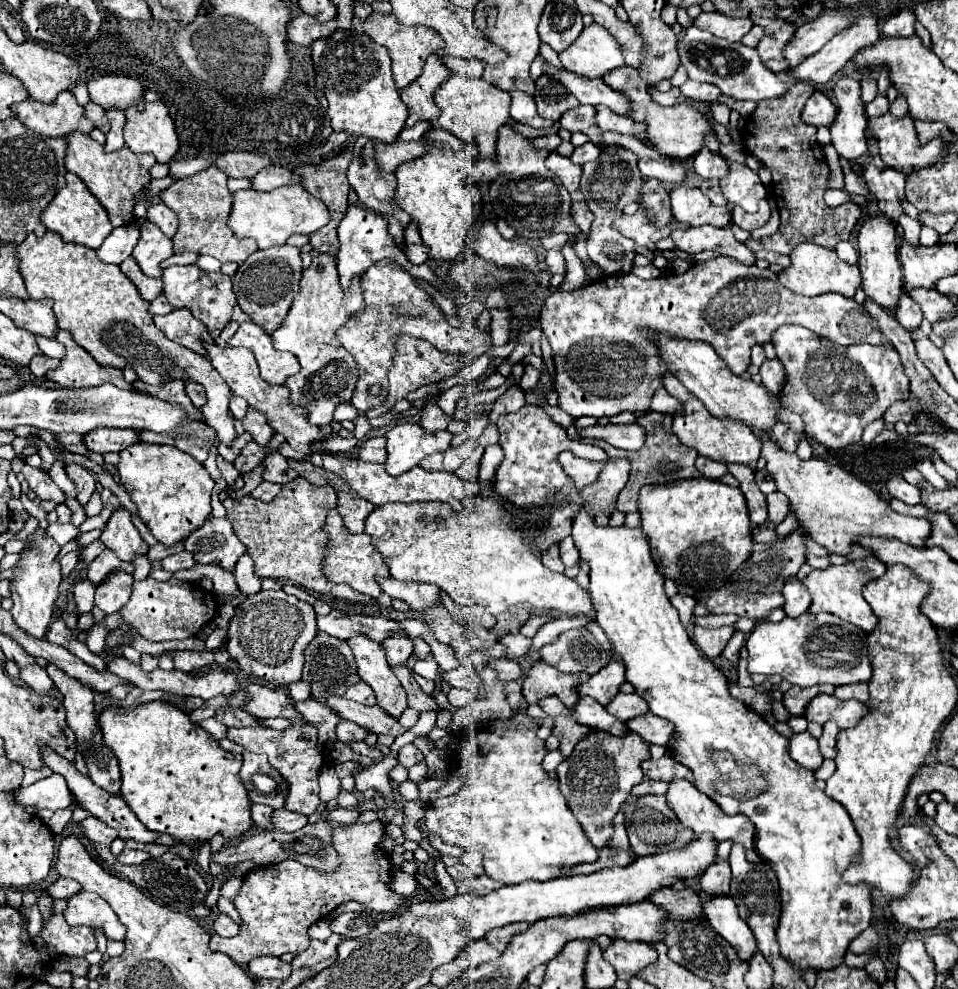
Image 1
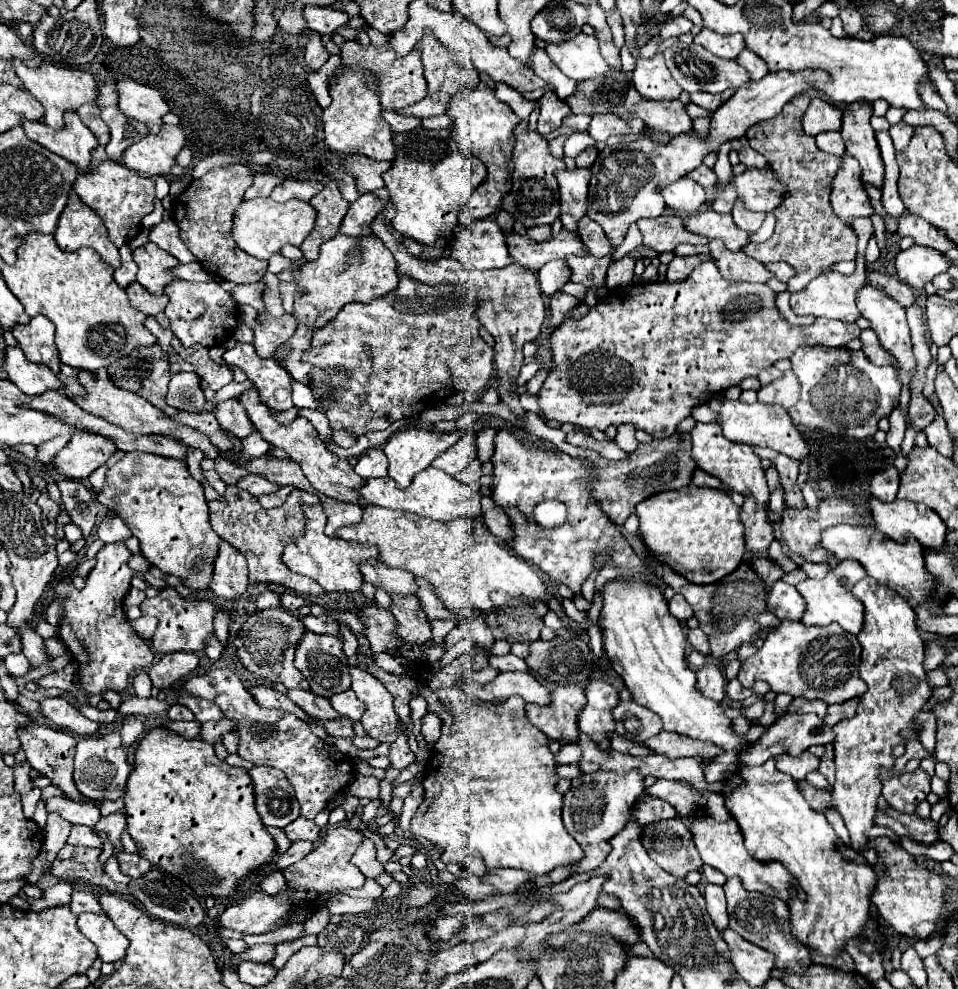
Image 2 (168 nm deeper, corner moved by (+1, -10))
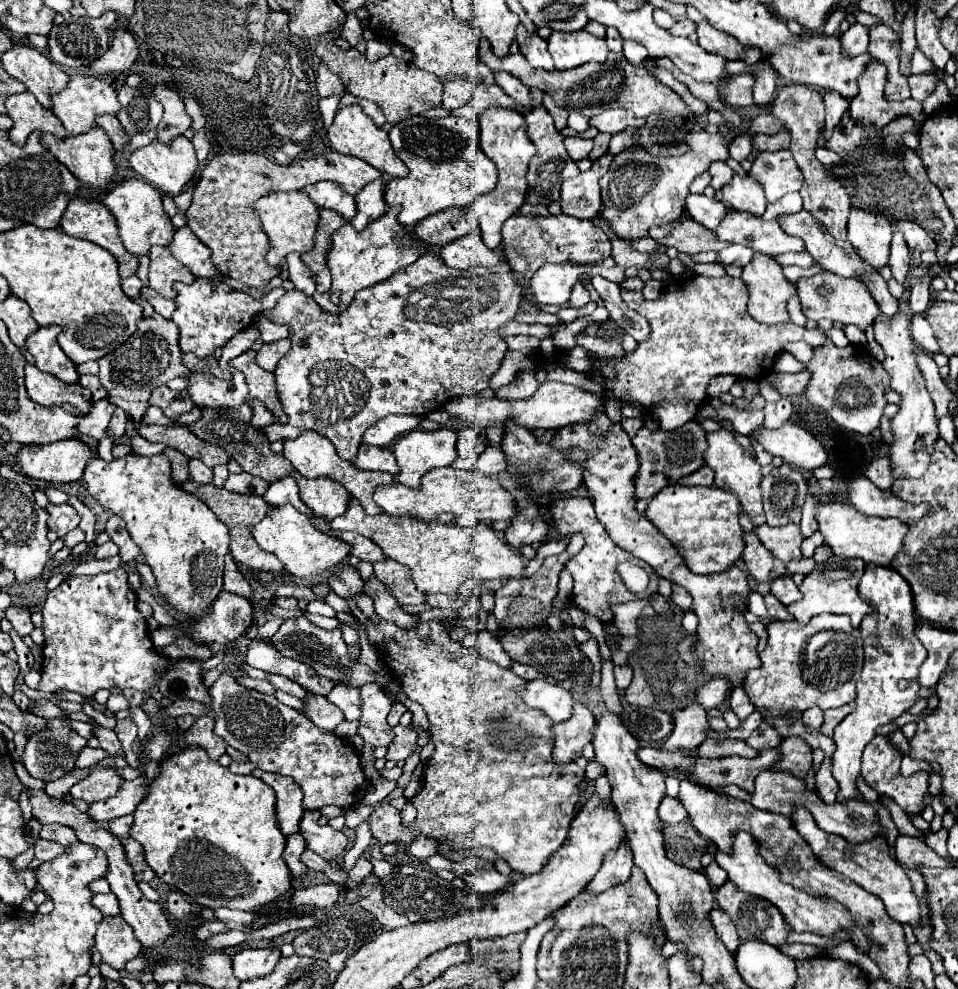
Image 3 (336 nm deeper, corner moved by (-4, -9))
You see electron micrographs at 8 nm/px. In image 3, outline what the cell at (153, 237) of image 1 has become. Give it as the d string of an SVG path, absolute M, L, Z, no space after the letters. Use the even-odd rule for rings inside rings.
M161 245L153 247L149 259L151 259L149 287L153 287L159 295L163 295L167 299L177 297L177 293L173 291L175 281L193 283L193 279L195 279L195 275L183 263L179 263L167 247L161 247Z

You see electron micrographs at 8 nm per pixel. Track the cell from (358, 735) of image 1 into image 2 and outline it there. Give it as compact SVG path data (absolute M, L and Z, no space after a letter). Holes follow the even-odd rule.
M332 720L332 722L326 722L324 724L326 732L330 736L340 736L340 738L354 738L354 728L352 728L352 720Z

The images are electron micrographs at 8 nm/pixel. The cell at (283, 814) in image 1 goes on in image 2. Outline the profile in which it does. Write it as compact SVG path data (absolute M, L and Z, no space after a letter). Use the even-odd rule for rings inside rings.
M304 816L296 818L292 824L284 828L284 834L294 842L294 840L310 840L316 842L320 836L320 828L314 824L314 820L308 820Z

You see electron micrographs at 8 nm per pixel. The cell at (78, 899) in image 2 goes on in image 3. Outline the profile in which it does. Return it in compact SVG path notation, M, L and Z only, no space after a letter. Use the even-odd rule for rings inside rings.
M113 893L95 895L93 897L93 907L97 907L105 917L107 915L121 915L121 909L117 907L117 897Z

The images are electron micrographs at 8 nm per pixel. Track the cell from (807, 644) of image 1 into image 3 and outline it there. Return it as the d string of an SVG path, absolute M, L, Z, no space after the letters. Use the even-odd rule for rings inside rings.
M821 613L813 617L807 625L797 621L771 621L767 625L767 647L759 653L763 667L753 669L745 677L745 691L749 695L749 701L755 705L757 711L765 709L767 717L785 717L791 711L807 711L809 707L817 705L823 711L835 709L841 705L847 705L855 701L855 683L861 675L863 667L863 641L857 629L851 627L851 621L847 615L833 615L833 613Z

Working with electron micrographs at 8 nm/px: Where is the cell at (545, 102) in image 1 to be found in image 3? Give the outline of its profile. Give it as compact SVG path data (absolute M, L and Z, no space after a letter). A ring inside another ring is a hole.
M549 95L543 97L543 105L545 105L545 109L551 113L551 117L555 119L555 127L557 127L559 131L565 129L565 127L567 127L567 115L569 115L569 111L563 109L563 107L557 107L555 101L553 101Z

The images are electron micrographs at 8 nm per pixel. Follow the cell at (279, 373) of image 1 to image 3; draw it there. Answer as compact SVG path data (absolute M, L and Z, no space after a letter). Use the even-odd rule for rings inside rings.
M247 349L239 357L231 359L229 365L233 365L235 369L239 369L245 375L245 381L249 385L249 397L259 399L263 403L263 407L269 409L279 419L279 423L285 425L287 415L285 415L285 411L281 407L281 401L277 397L277 391L275 391L275 375L263 371L255 363L255 351Z

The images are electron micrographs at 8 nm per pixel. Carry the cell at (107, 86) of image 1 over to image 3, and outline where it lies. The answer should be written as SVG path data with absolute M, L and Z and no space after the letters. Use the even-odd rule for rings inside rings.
M157 85L153 93L155 93L157 101L165 109L163 119L157 125L157 137L159 137L161 143L169 145L173 139L177 139L179 135L183 135L191 127L193 119L187 115L185 103L183 103L183 99L179 97L179 94L175 90L163 87L163 85Z

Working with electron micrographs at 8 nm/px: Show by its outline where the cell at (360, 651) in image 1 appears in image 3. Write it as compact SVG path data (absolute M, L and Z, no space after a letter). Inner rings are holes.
M367 683L361 687L361 719L357 735L373 747L389 747L393 741L393 729L387 723L387 713L391 711L391 699L381 691L377 683Z

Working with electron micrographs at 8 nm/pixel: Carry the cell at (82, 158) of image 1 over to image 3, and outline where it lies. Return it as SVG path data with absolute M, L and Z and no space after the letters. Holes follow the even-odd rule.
M127 179L119 183L107 195L101 195L101 201L115 215L121 241L129 253L149 255L149 249L153 245L169 245L173 241L175 227L171 225L171 219L163 211L161 193L149 183L145 183L143 179Z

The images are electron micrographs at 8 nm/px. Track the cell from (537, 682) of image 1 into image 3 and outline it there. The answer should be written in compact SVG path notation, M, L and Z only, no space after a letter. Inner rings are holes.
M575 703L571 719L553 725L555 733L553 759L557 759L557 763L571 763L579 759L583 747L593 741L593 727L595 727L593 713L585 705Z

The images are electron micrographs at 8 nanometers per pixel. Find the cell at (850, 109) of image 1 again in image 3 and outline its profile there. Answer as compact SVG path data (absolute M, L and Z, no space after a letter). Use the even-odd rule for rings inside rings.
M853 207L847 229L847 239L859 251L861 259L865 259L875 271L881 271L889 261L889 245L893 239L891 223L885 217Z

